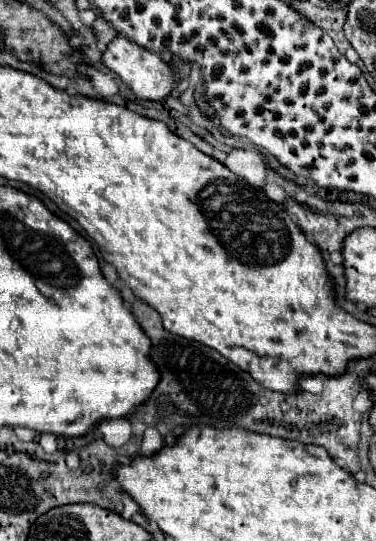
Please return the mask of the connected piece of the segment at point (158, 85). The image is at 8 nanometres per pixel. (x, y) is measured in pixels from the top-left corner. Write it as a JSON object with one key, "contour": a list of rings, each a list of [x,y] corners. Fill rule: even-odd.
{"contour":[[[118,35],[118,37],[108,45],[108,49],[104,51],[104,57],[102,57],[102,59],[104,59],[104,63],[106,63],[114,73],[120,75],[120,79],[122,79],[130,89],[134,89],[134,93],[136,93],[138,99],[162,101],[162,99],[166,99],[166,97],[178,87],[178,83],[180,83],[180,75],[178,75],[178,71],[176,71],[170,63],[162,61],[156,53],[152,53],[152,51],[148,51],[148,49],[132,43],[130,39],[126,39],[126,37],[122,37],[122,35]]]}

